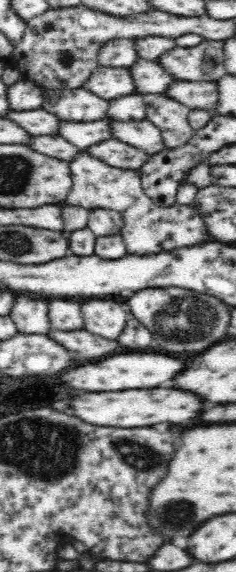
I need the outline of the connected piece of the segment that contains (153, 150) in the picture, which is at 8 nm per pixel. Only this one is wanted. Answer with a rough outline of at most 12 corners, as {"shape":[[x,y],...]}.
{"shape":[[110,120],[120,142],[153,155],[164,149],[158,127]]}

